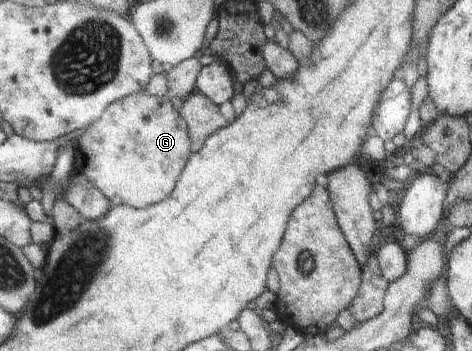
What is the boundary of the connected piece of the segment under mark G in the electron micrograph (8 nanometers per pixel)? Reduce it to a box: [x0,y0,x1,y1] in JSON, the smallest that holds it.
[66,58,202,207]

